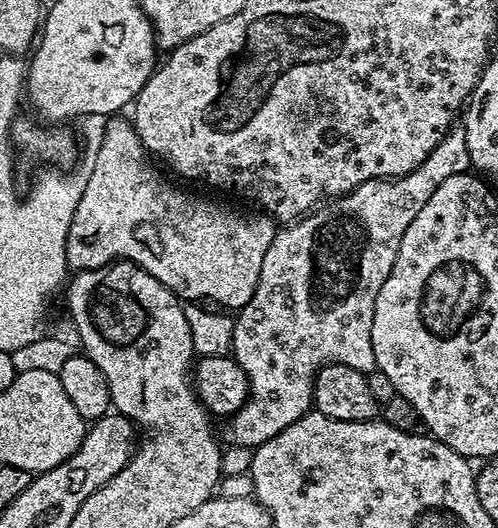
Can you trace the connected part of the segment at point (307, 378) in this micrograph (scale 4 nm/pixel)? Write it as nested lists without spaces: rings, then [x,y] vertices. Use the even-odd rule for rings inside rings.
[[[454,126],[431,150],[431,154],[415,170],[405,176],[388,180],[368,180],[345,196],[338,196],[310,211],[308,216],[294,220],[276,233],[274,241],[263,257],[258,285],[251,295],[251,302],[236,313],[233,321],[233,344],[231,355],[237,365],[247,374],[249,397],[243,407],[228,417],[230,441],[239,446],[255,449],[263,442],[275,438],[291,422],[299,422],[313,408],[313,377],[328,364],[351,366],[366,374],[377,367],[375,350],[371,346],[371,322],[375,314],[375,298],[379,286],[387,282],[391,266],[395,266],[395,254],[399,254],[399,242],[407,234],[407,226],[415,214],[423,210],[427,198],[435,194],[436,188],[454,174],[469,172],[469,151],[464,127]],[[267,276],[271,282],[295,290],[295,310],[267,310]]]

